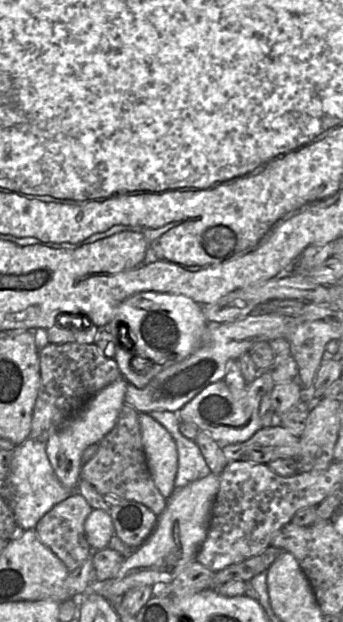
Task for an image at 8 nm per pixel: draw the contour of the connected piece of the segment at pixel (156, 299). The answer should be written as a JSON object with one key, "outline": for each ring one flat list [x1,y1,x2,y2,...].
{"outline":[[144,291,133,294,116,308,105,328,115,343,116,361,122,377,137,388,146,386,167,367,179,363,201,344,208,321,203,306,184,295]]}

